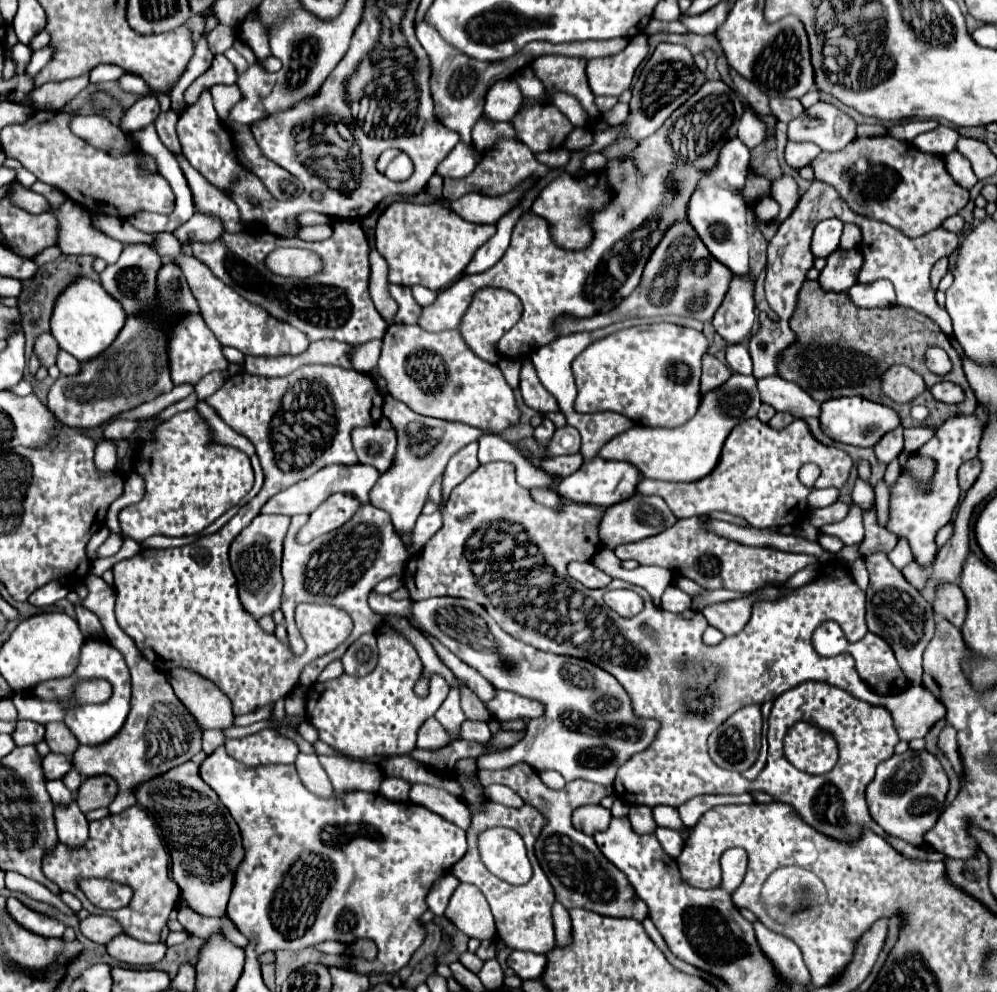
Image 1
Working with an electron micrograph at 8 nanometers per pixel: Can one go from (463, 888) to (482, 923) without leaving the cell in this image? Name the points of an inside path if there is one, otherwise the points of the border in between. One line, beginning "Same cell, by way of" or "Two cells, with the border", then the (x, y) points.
Same cell, by way of (473, 905)

